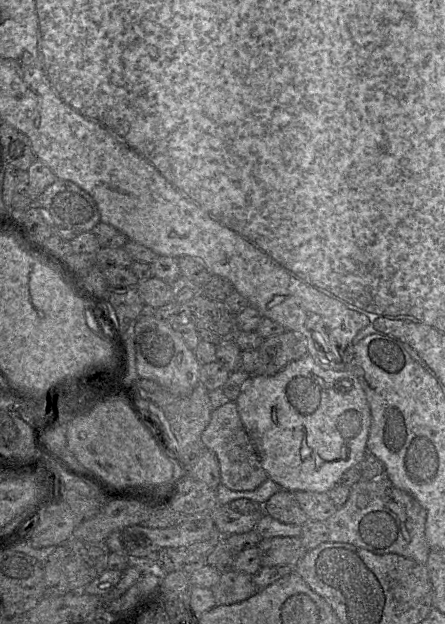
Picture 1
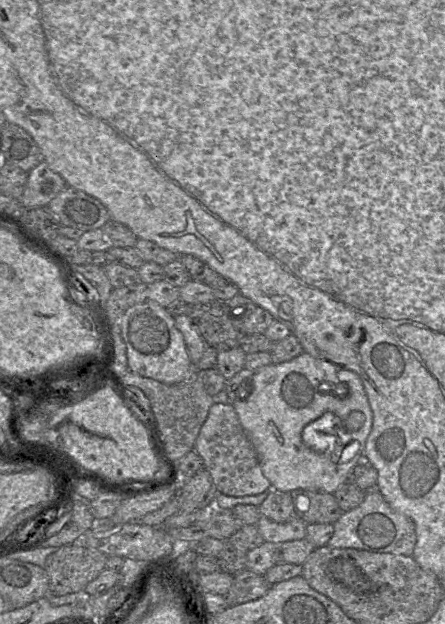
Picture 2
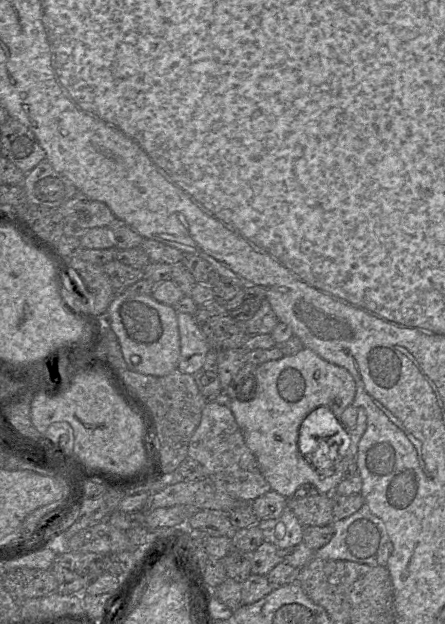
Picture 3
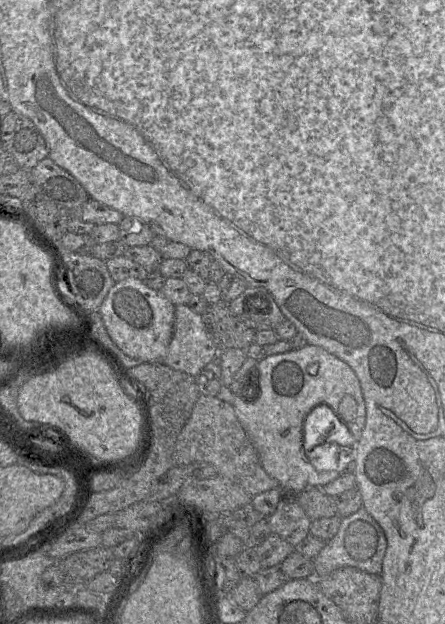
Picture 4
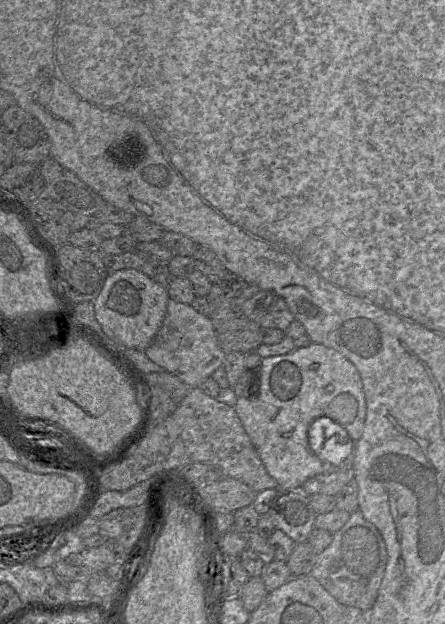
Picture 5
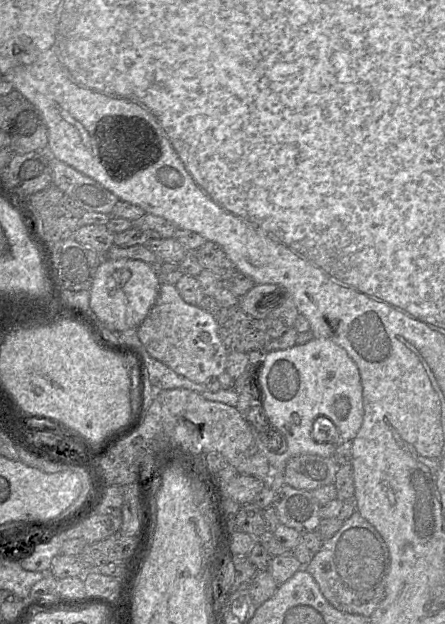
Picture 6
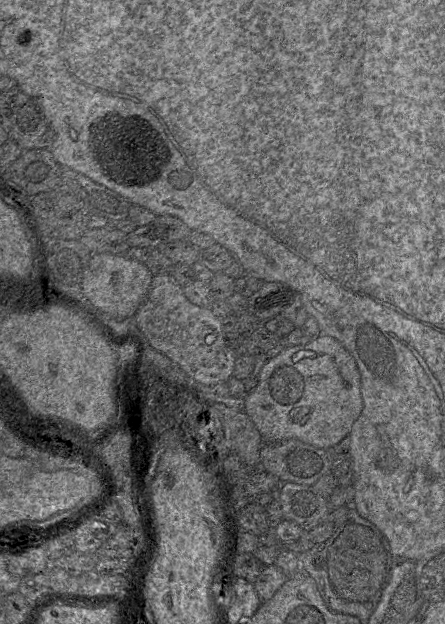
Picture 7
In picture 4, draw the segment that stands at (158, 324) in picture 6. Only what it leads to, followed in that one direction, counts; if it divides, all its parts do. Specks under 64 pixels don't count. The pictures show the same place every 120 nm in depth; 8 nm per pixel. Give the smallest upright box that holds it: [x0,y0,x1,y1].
[164,305,219,376]

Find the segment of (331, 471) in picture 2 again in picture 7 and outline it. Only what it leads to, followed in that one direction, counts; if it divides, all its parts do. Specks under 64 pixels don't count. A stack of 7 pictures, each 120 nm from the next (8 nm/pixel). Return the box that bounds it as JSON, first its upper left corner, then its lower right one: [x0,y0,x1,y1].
[242,334,363,449]

